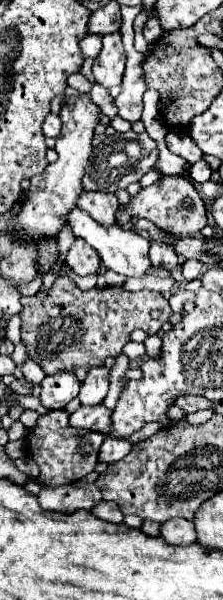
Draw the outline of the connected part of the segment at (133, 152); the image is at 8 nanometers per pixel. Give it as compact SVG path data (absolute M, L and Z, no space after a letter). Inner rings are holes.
M147 132L115 134L111 142L93 148L91 160L87 164L87 174L83 178L83 188L101 192L115 192L119 188L127 188L131 182L139 182L155 166L157 158L159 158L157 144Z

